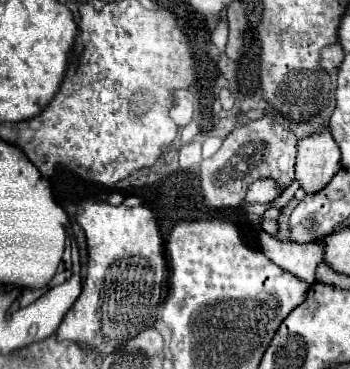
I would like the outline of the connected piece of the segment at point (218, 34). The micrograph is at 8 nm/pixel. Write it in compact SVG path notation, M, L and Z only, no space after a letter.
M223 17L217 19L217 27L213 31L213 43L223 51L225 43L227 43L227 21Z

